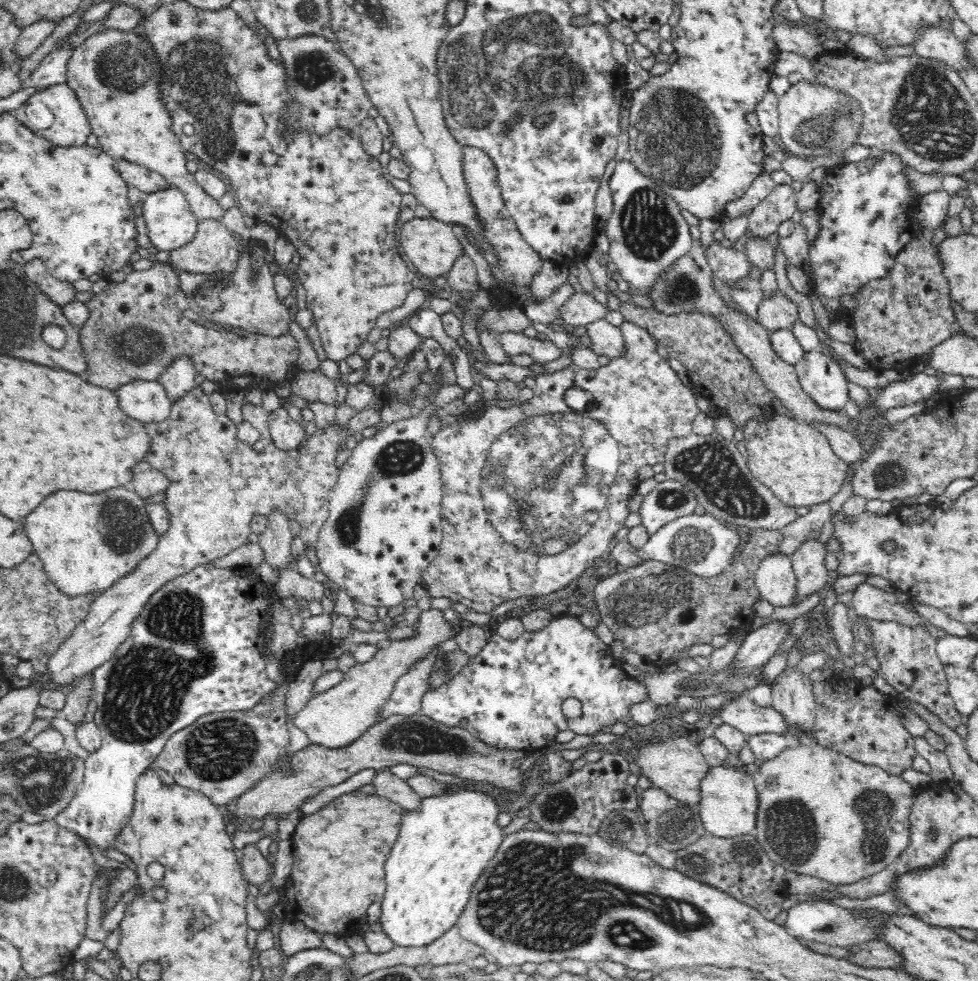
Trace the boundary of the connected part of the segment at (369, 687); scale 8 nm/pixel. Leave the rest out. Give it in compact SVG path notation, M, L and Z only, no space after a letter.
M432 608L422 610L412 628L414 635L401 640L389 640L386 647L378 646L372 659L357 662L344 674L340 684L324 694L311 696L305 708L292 718L294 727L306 734L309 743L324 748L343 748L360 738L378 723L378 712L386 704L400 676L404 676L414 664L422 662L434 648L455 639L459 631L457 624L444 617L444 611Z

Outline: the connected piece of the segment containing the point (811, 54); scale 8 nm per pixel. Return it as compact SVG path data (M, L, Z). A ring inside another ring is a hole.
M777 18L774 28L774 41L781 52L791 52L806 60L814 61L823 54L821 42L812 37L801 26L792 25L784 19Z

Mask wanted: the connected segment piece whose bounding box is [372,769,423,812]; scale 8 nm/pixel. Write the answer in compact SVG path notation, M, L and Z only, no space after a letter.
M380 770L372 784L380 797L398 804L405 812L416 812L420 809L423 798L409 786L406 780L400 780L389 770Z

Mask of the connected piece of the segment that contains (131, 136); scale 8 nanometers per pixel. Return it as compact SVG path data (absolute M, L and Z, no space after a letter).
M135 29L125 32L104 30L87 38L72 51L67 62L66 82L74 89L87 114L91 132L96 135L98 147L117 161L124 160L130 164L138 164L170 181L186 195L186 200L190 203L190 208L198 220L216 220L223 223L226 209L222 208L220 203L196 182L193 175L186 173L188 157L175 132L172 132L170 128L170 116L166 114L164 106L158 100L158 94L162 89L158 86L156 74L157 60L153 57L153 50L139 34L135 34Z

